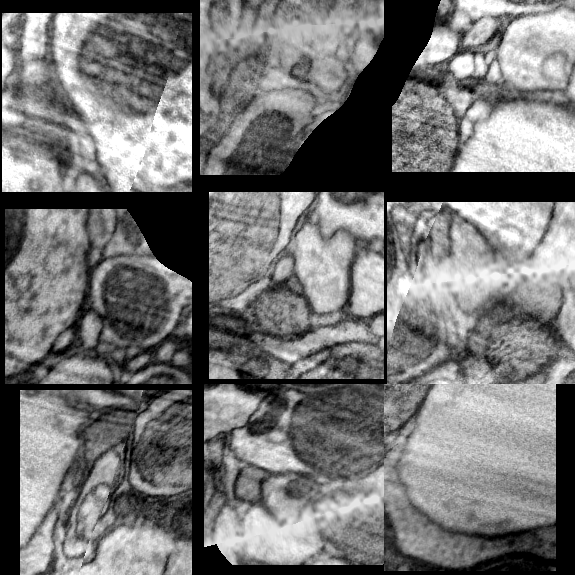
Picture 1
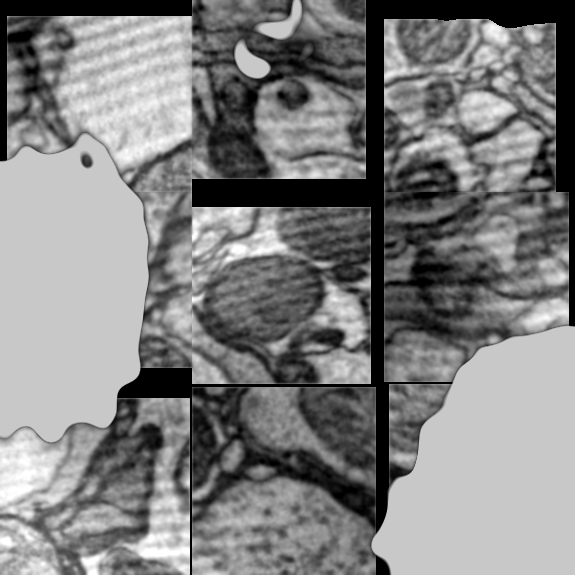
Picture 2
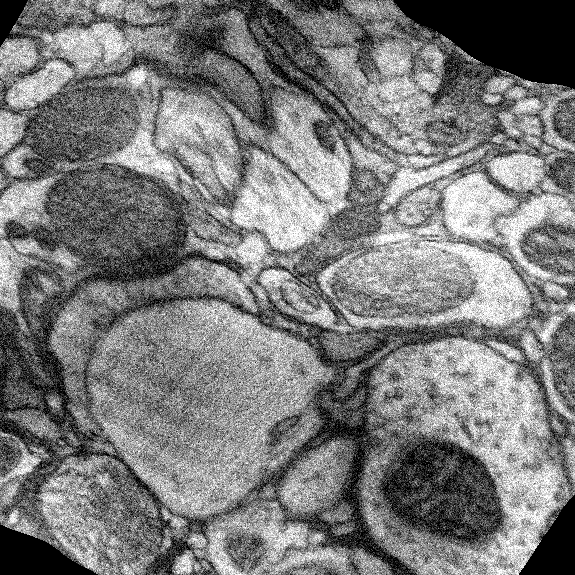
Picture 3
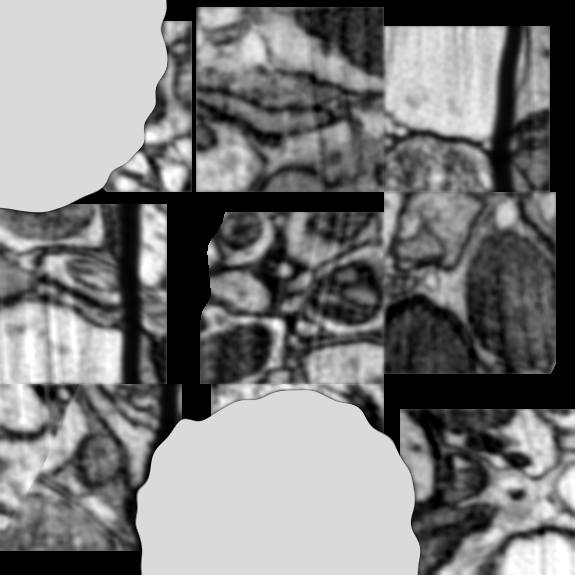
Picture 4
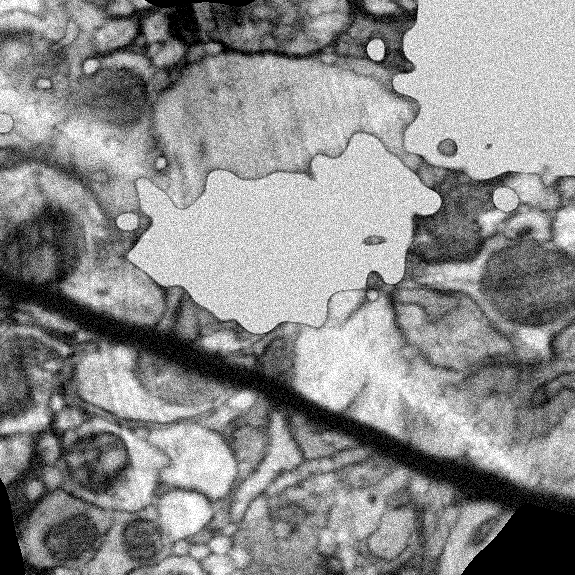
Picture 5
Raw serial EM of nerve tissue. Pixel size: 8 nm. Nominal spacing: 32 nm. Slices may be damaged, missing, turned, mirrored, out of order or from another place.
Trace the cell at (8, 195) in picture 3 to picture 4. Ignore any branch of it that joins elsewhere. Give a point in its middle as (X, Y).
(523, 445)

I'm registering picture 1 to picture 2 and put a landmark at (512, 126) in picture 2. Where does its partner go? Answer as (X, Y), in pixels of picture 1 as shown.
(344, 295)

